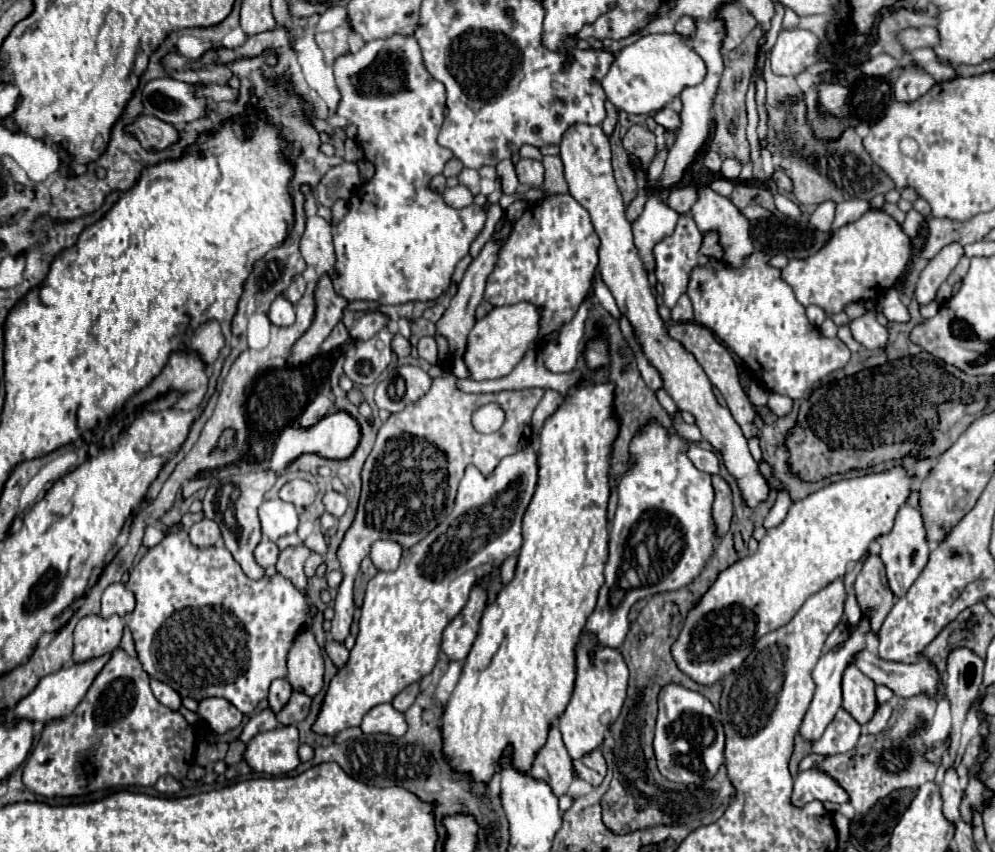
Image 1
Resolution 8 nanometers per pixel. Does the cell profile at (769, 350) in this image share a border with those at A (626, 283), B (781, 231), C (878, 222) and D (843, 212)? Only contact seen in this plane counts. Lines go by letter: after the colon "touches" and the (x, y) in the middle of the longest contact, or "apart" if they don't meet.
A: apart
B: touches (764, 252)
C: touches (791, 288)
D: apart

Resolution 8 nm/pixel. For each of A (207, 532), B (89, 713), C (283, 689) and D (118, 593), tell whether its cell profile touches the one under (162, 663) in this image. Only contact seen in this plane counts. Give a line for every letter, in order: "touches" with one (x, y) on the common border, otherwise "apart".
A: touches (196, 545)
B: touches (144, 668)
C: touches (270, 686)
D: touches (134, 597)

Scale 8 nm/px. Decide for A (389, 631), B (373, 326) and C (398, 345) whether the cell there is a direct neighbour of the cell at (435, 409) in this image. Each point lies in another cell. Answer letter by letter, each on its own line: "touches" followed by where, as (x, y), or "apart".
A: touches (457, 489)
B: apart
C: apart

